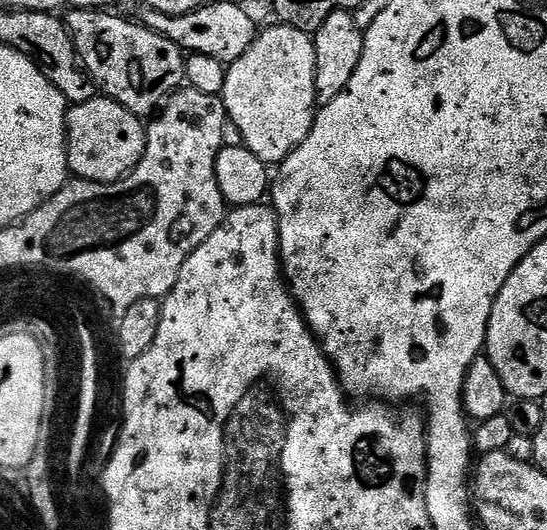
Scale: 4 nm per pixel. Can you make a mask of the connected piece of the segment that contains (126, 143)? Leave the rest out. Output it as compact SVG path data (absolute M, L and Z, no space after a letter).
M96 95L67 111L67 168L80 181L109 183L126 177L147 146L144 122L112 97Z

